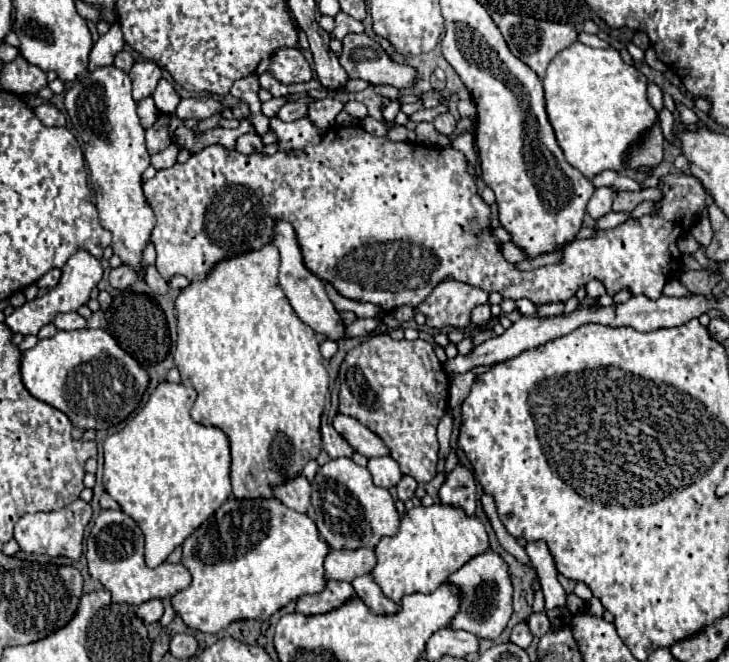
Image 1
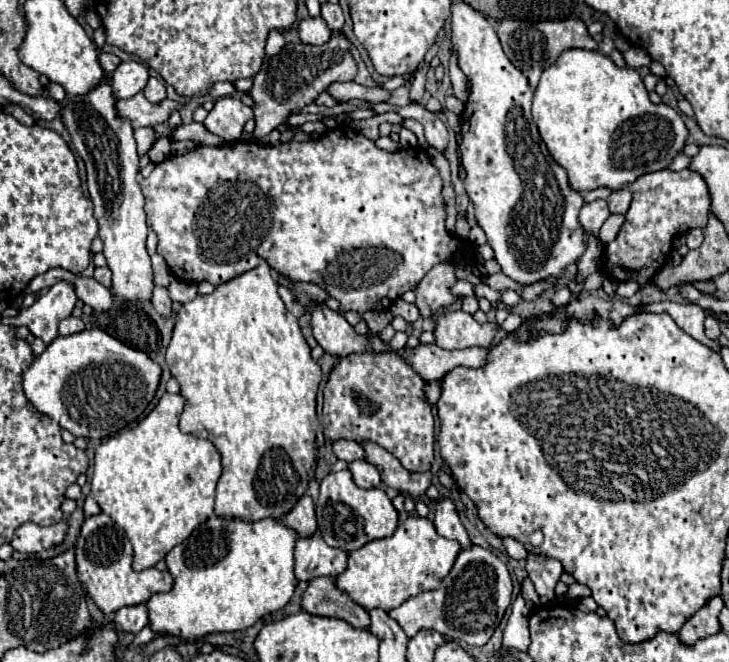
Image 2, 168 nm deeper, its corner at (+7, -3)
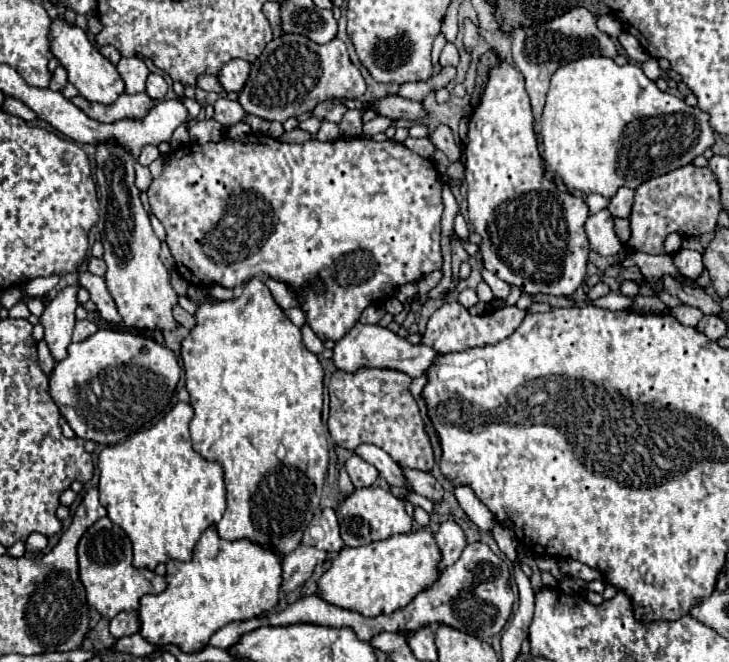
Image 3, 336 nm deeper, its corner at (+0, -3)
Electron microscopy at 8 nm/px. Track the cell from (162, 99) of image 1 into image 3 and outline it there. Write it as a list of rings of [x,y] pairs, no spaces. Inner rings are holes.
[[[149,75],[147,77],[147,95],[151,97],[151,99],[157,99],[157,101],[163,101],[165,99],[165,95],[167,95],[167,83],[165,83],[165,79],[161,77],[161,75]]]

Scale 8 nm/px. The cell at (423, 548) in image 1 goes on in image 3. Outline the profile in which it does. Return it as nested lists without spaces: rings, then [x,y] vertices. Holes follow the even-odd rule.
[[[427,529],[393,535],[385,541],[373,541],[369,545],[351,549],[345,547],[339,551],[337,559],[331,561],[329,571],[319,579],[319,593],[327,603],[357,611],[363,617],[389,615],[397,609],[407,607],[421,591],[433,587],[441,577],[441,549]]]

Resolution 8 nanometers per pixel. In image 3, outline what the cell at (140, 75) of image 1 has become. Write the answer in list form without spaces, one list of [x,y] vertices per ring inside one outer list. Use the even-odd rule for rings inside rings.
[[[121,57],[117,71],[121,79],[125,81],[125,93],[143,93],[145,91],[145,81],[149,77],[149,69],[139,57]]]

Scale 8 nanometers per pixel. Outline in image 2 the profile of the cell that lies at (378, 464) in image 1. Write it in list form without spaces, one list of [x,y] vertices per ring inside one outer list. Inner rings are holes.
[[[352,461],[348,463],[348,471],[352,473],[352,481],[362,489],[372,489],[380,485],[378,469],[368,461]]]

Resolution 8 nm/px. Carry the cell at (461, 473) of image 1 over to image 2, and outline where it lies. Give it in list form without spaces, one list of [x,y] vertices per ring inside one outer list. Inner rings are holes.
[[[442,499],[442,501],[436,503],[434,527],[442,537],[458,541],[462,549],[472,547],[472,543],[468,539],[468,533],[466,533],[466,529],[462,527],[462,523],[458,519],[458,513],[456,513],[456,507],[454,507],[452,499]]]

